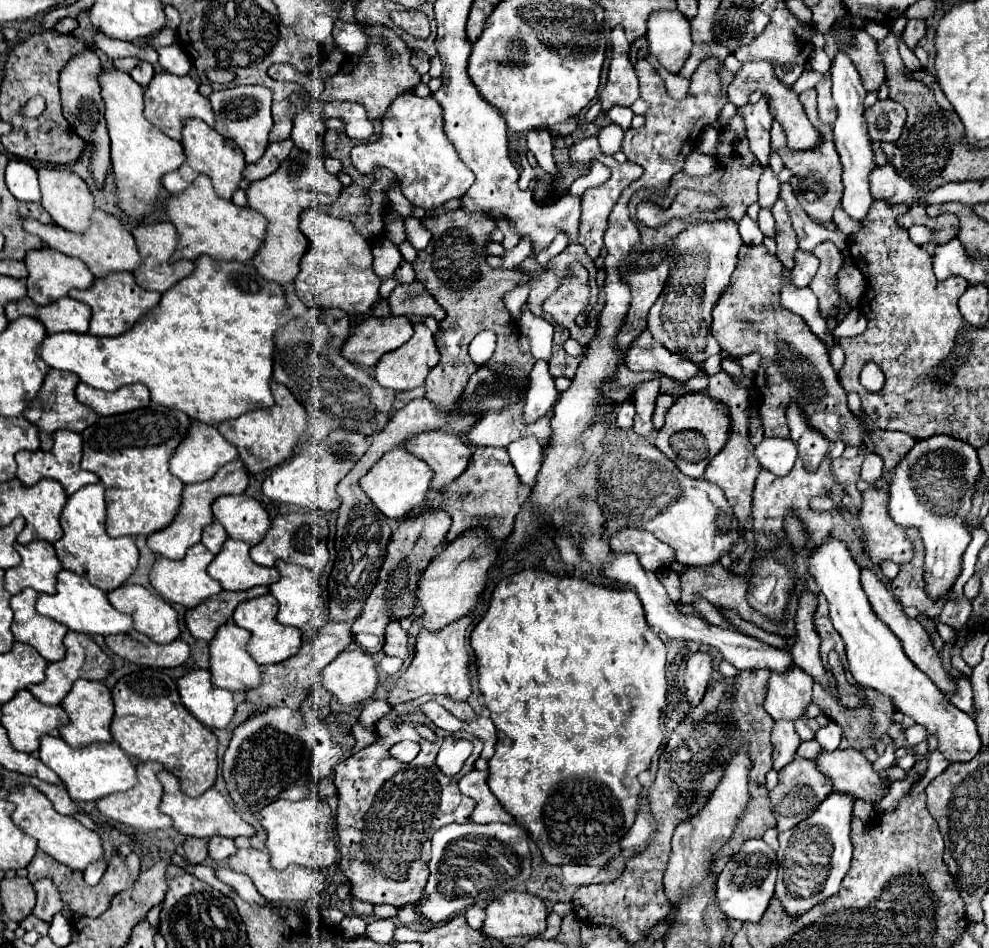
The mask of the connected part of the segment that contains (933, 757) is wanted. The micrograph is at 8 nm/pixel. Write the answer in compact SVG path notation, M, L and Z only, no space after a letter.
M935 750L931 753L928 768L924 777L916 784L914 784L910 790L911 794L920 794L925 791L926 786L934 779L936 776L941 774L949 765L949 762L942 756L942 754Z

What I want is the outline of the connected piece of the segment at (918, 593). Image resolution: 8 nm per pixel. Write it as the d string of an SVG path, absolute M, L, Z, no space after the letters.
M906 530L906 538L912 540L914 558L900 566L898 576L890 582L890 590L894 592L896 600L902 606L914 606L922 614L928 614L930 618L938 618L942 612L942 606L946 604L946 598L932 602L924 594L924 580L922 580L922 564L924 564L924 546L920 542L920 534L916 530Z

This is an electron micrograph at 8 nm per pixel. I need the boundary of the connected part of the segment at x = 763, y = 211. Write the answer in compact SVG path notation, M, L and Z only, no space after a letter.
M760 208L760 212L758 212L758 226L760 226L760 230L764 234L774 236L774 218L772 218L770 208Z

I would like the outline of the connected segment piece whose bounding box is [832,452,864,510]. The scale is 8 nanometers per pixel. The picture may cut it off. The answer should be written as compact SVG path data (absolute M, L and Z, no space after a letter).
M860 452L856 458L846 460L846 458L836 458L832 460L832 472L842 486L842 490L850 496L852 506L858 510L860 508L860 492L856 488L856 482L860 480L860 466L864 462L864 452Z

